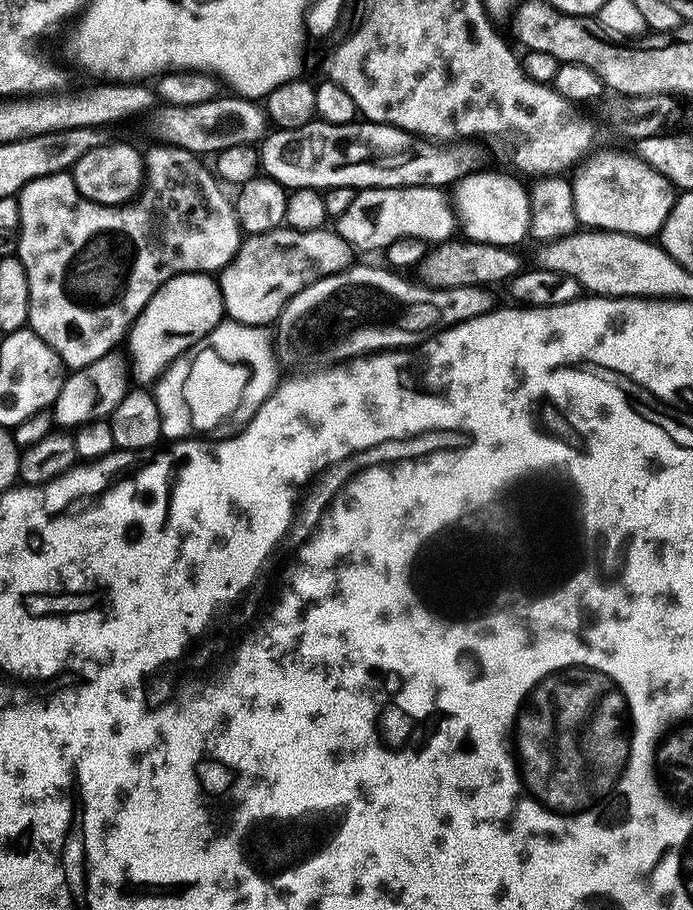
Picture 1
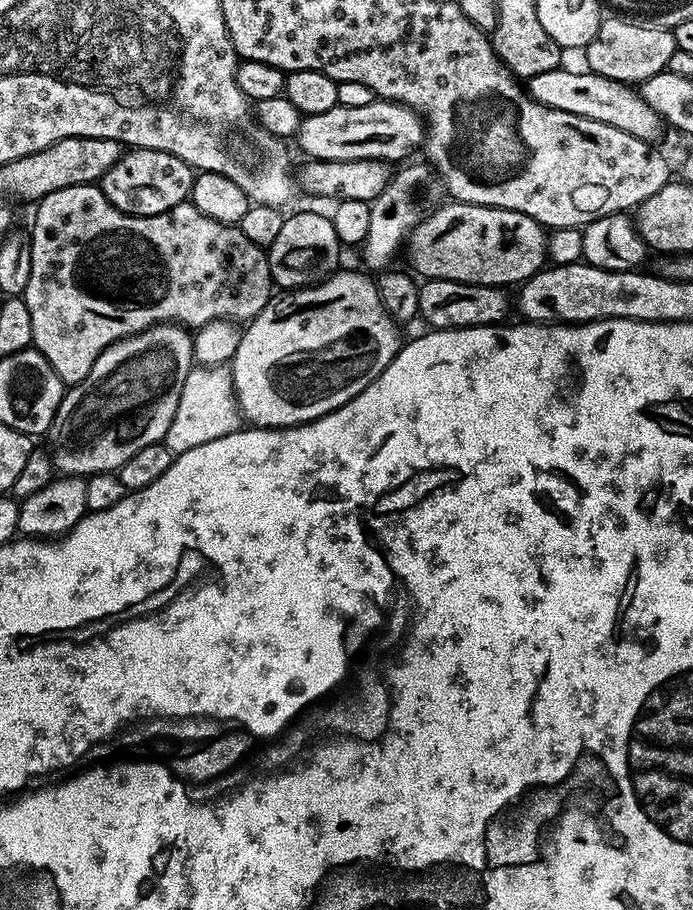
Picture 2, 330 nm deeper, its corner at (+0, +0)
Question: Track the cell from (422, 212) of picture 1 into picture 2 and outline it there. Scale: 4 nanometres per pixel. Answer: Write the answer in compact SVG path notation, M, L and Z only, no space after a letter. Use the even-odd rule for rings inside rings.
M447 202L437 212L423 217L412 229L406 240L408 260L413 273L421 272L421 277L430 280L453 280L463 284L490 284L493 286L523 285L535 276L546 264L546 234L534 218L521 212L505 208L491 208L481 204L461 204Z

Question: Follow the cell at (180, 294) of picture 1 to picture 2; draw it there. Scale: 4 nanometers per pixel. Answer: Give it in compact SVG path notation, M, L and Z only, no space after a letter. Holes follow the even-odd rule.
M161 322L152 325L125 340L118 340L102 354L98 362L86 374L81 384L71 385L65 391L64 400L56 415L56 452L54 448L54 468L66 476L89 477L99 472L116 472L123 464L130 462L138 450L163 441L170 422L178 410L178 398L182 398L182 386L186 374L194 367L192 336L187 327L176 322Z

